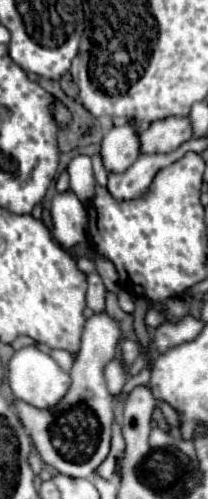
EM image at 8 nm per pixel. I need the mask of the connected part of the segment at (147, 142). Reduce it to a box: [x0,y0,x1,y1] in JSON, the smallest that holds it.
[140,116,192,154]

